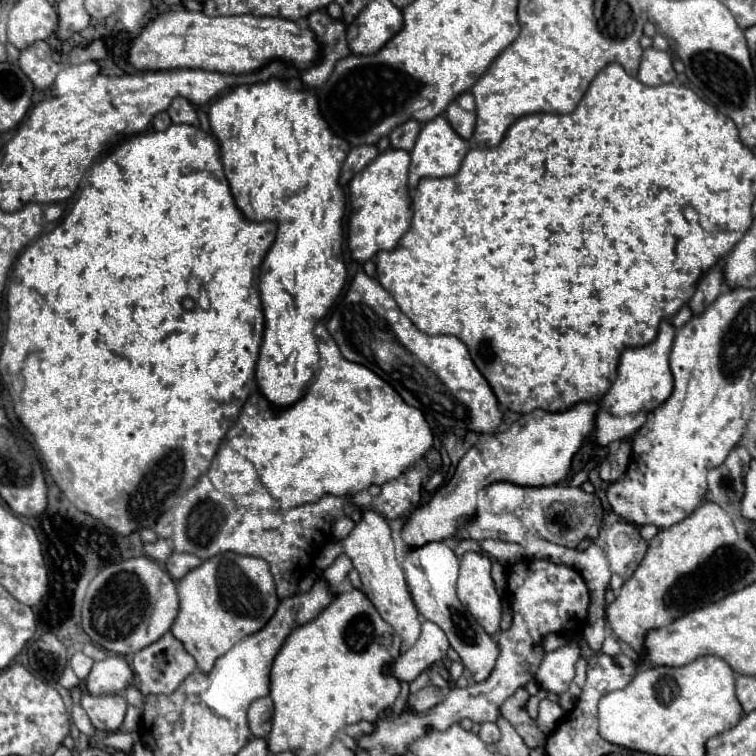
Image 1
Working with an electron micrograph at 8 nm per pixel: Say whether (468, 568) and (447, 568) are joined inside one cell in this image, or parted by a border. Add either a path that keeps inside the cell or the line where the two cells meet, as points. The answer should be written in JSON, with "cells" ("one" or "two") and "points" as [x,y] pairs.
{"cells":"two","points":[[460,558],[456,582],[457,597],[461,605],[479,622],[479,625],[489,635],[495,637]]}

